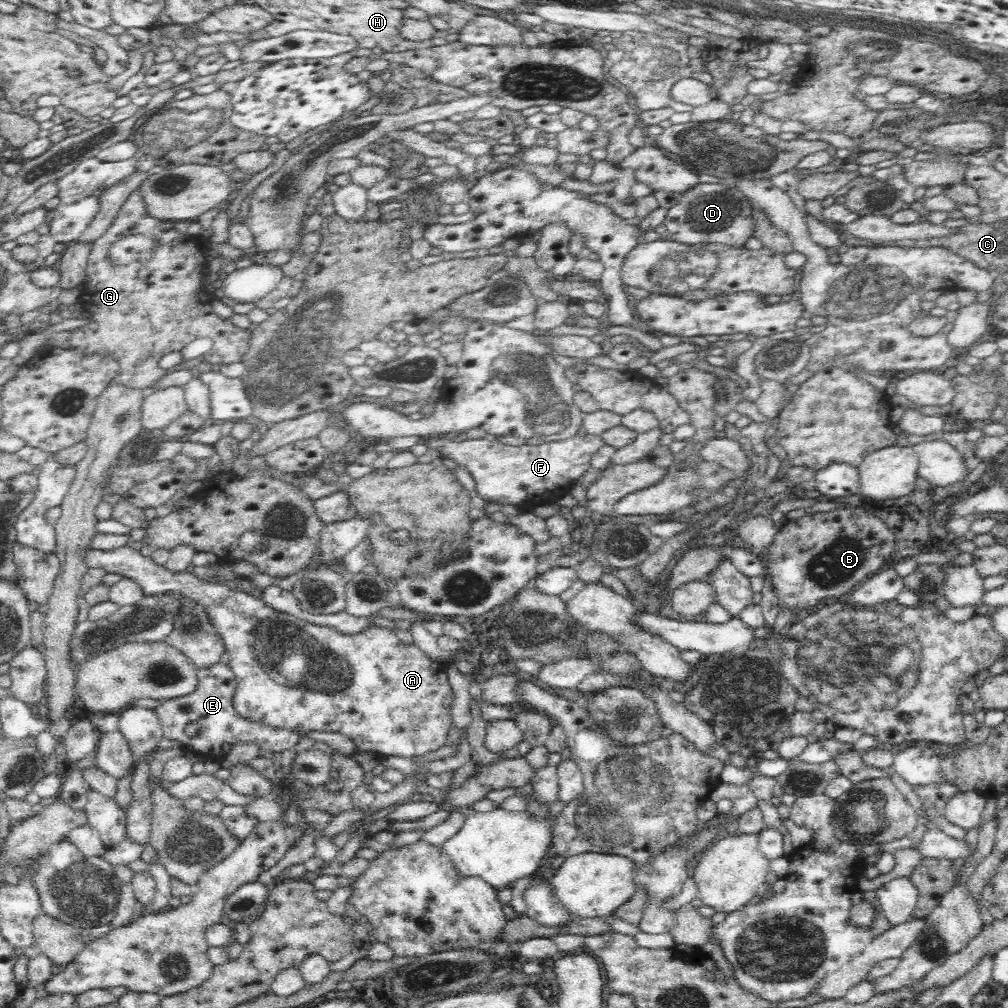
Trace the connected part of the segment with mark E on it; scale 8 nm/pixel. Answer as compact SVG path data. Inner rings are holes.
M218 663L206 668L197 669L195 689L187 695L178 698L161 700L154 708L154 713L160 719L163 737L174 740L182 745L182 749L196 752L203 760L212 760L217 763L228 756L237 742L254 743L262 754L283 753L285 750L294 750L301 740L298 735L285 729L272 729L260 723L252 723L240 719L233 707L233 696L237 680L229 665ZM196 722L201 730L196 737L190 737L185 732L187 723Z

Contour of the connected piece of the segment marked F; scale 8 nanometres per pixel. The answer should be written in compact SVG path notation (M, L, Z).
M575 435L562 442L544 442L540 445L512 446L498 440L471 439L452 441L452 436L428 436L423 440L427 448L438 449L442 458L451 458L469 470L475 482L475 490L486 502L518 506L522 502L543 502L558 500L562 488L573 484L586 470L590 469L592 455L604 446L601 435Z

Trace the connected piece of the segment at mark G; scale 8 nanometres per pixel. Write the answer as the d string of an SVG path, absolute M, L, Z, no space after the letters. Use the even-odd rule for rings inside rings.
M136 189L120 207L108 231L92 245L85 269L87 279L80 290L78 307L90 311L93 320L72 332L66 341L67 348L72 347L78 353L96 353L116 359L119 371L114 382L141 391L151 389L167 374L166 369L158 365L162 356L182 350L196 338L213 340L204 358L223 365L240 362L249 350L252 331L250 328L234 326L229 319L218 317L212 302L204 302L214 299L208 291L204 296L206 288L202 280L203 269L208 266L211 255L209 237L186 236L182 230L175 230L174 221L152 217L142 201L140 189ZM132 234L152 236L157 242L154 254L130 266L112 267L106 261L110 246L116 240Z

